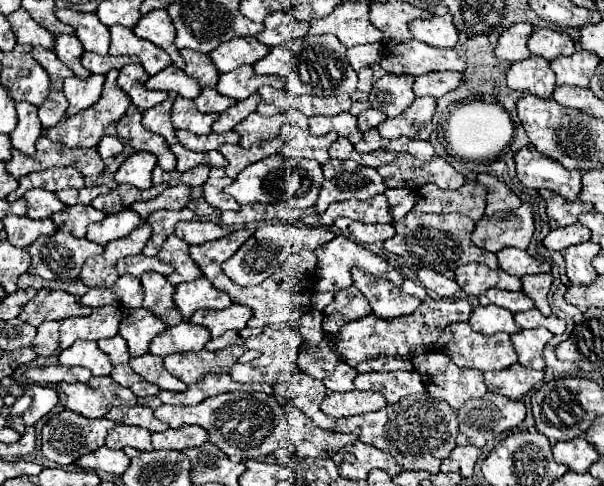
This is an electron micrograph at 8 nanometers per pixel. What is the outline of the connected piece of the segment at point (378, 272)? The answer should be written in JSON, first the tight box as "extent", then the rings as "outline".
{"extent":[316,236,404,292],"outline":[[[336,236],[332,242],[320,246],[316,250],[316,256],[318,256],[318,264],[316,264],[316,290],[318,292],[340,292],[344,288],[350,288],[354,284],[352,282],[352,268],[360,268],[366,274],[390,280],[396,286],[404,284],[404,274],[402,272],[392,268],[384,258],[374,254],[370,248],[366,248],[362,244],[356,244],[354,240],[350,240],[346,236]]]}

